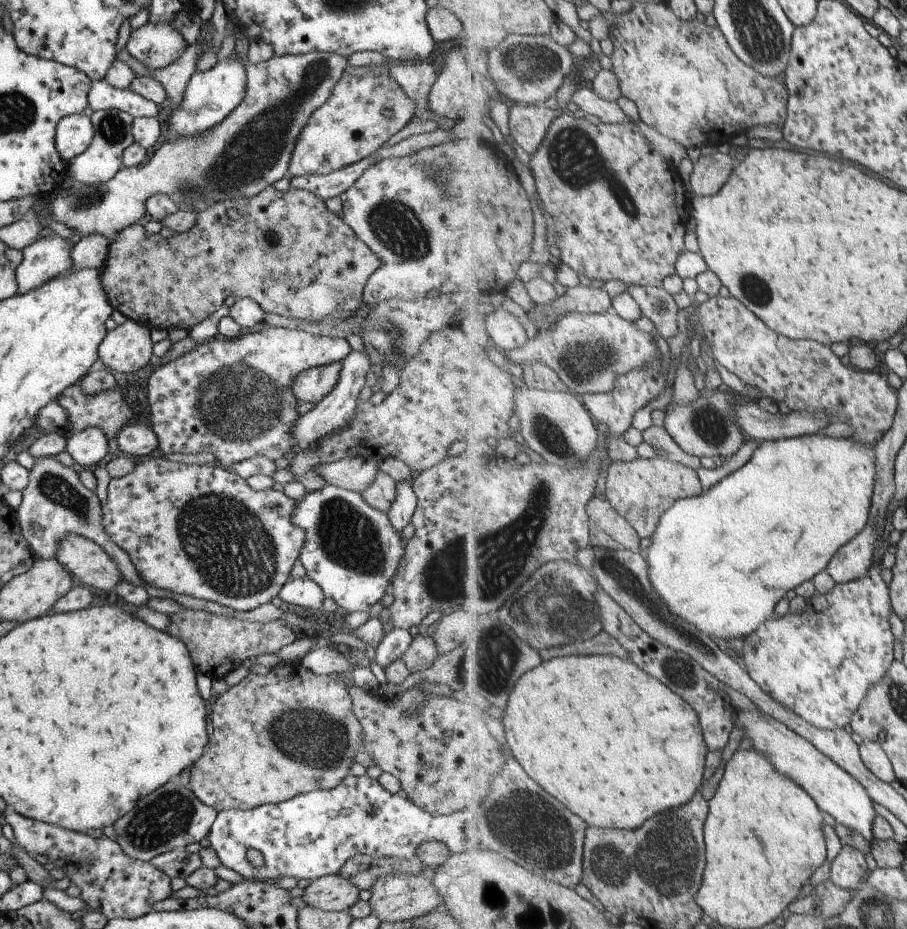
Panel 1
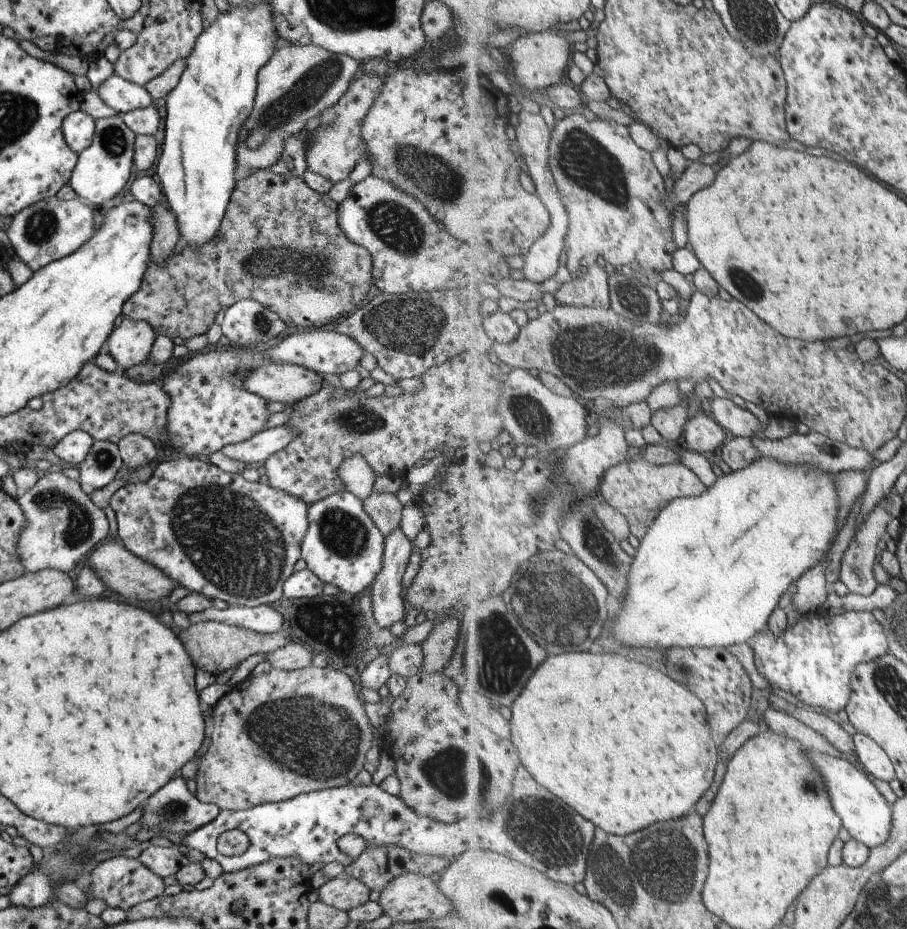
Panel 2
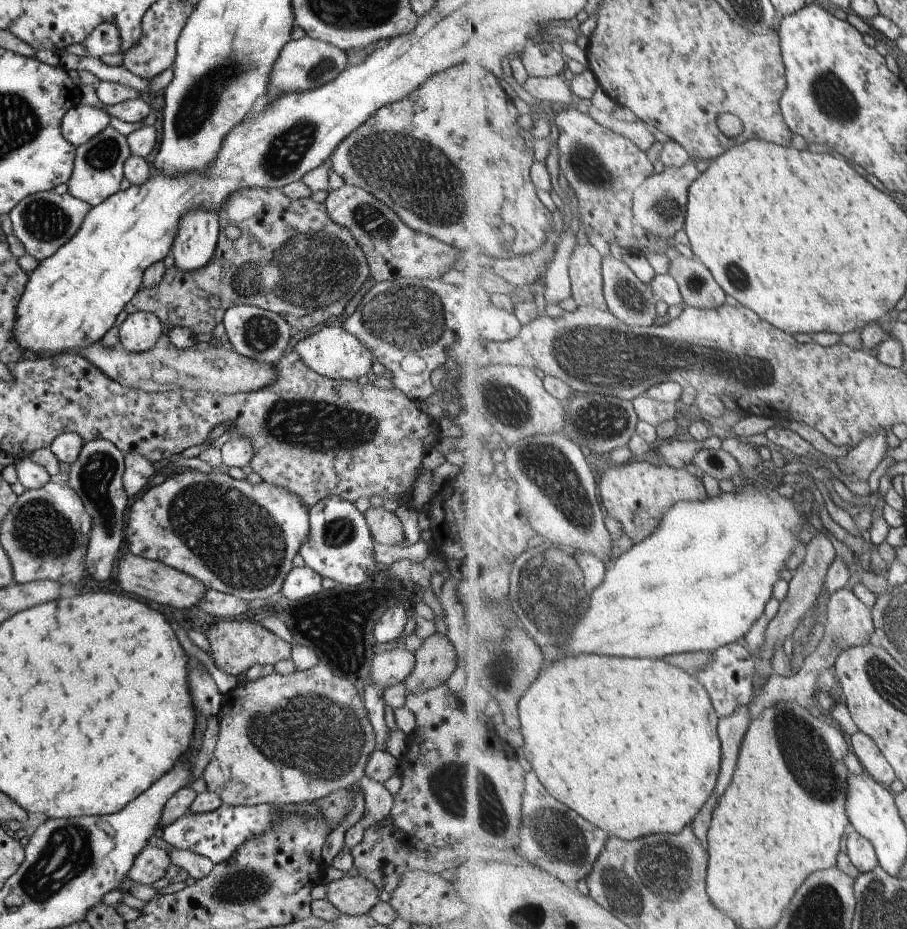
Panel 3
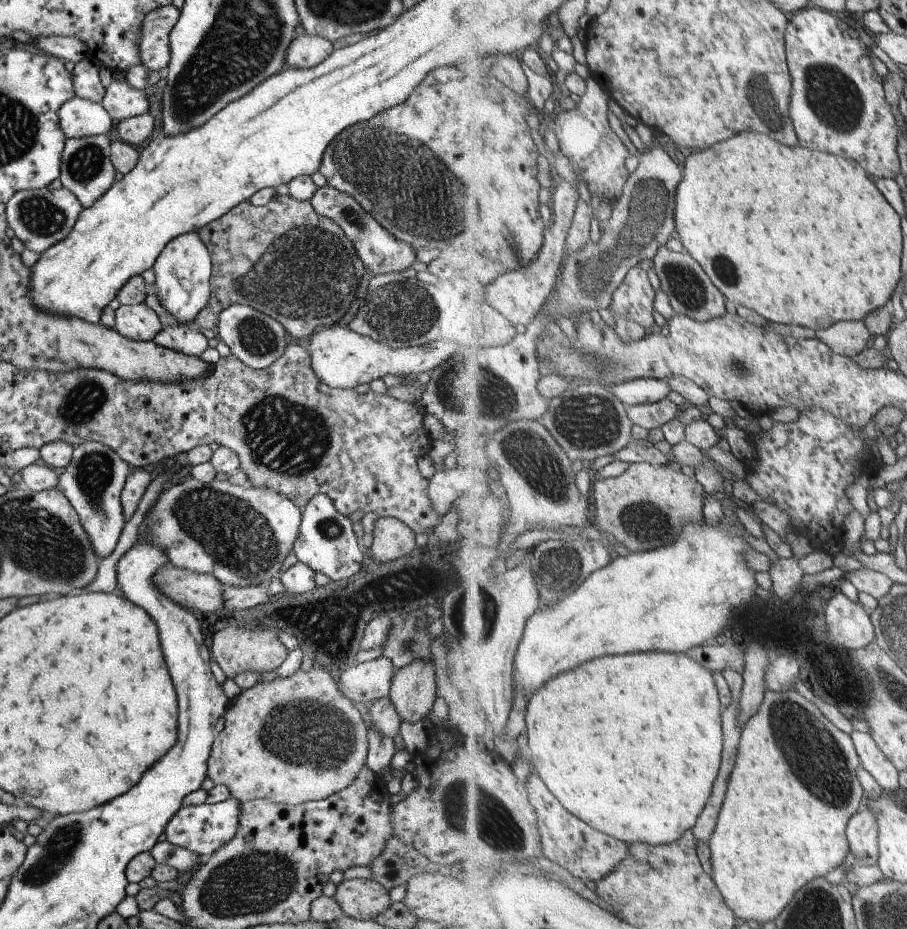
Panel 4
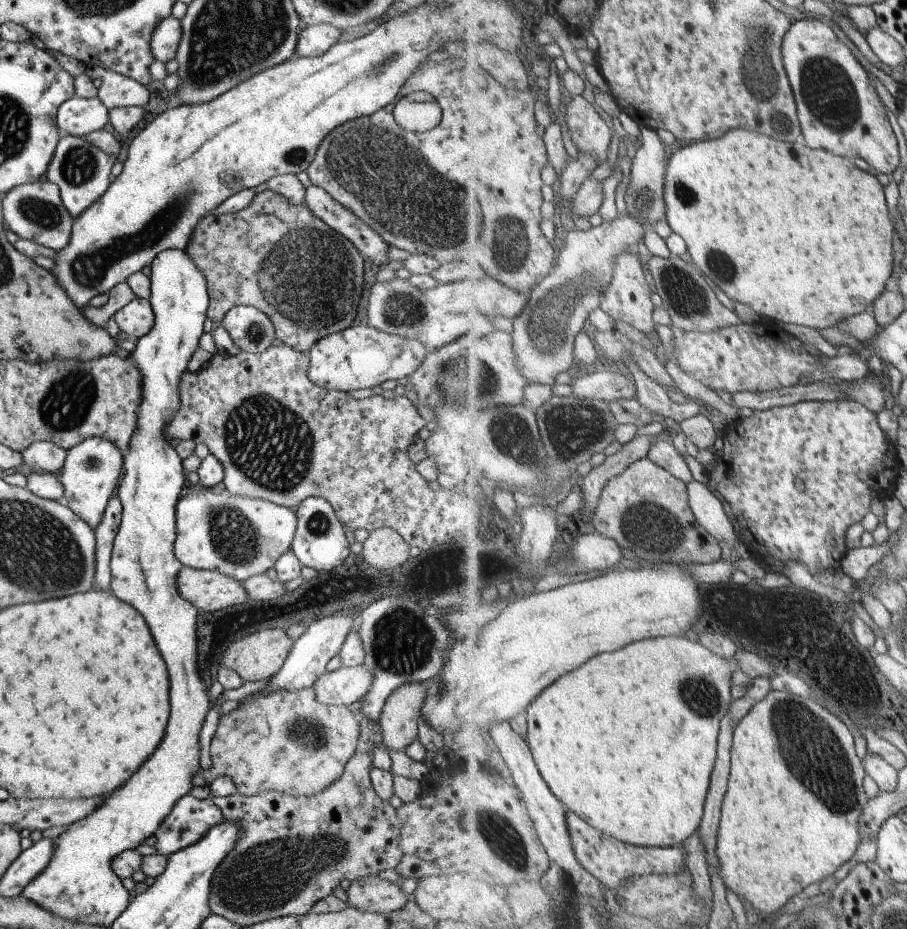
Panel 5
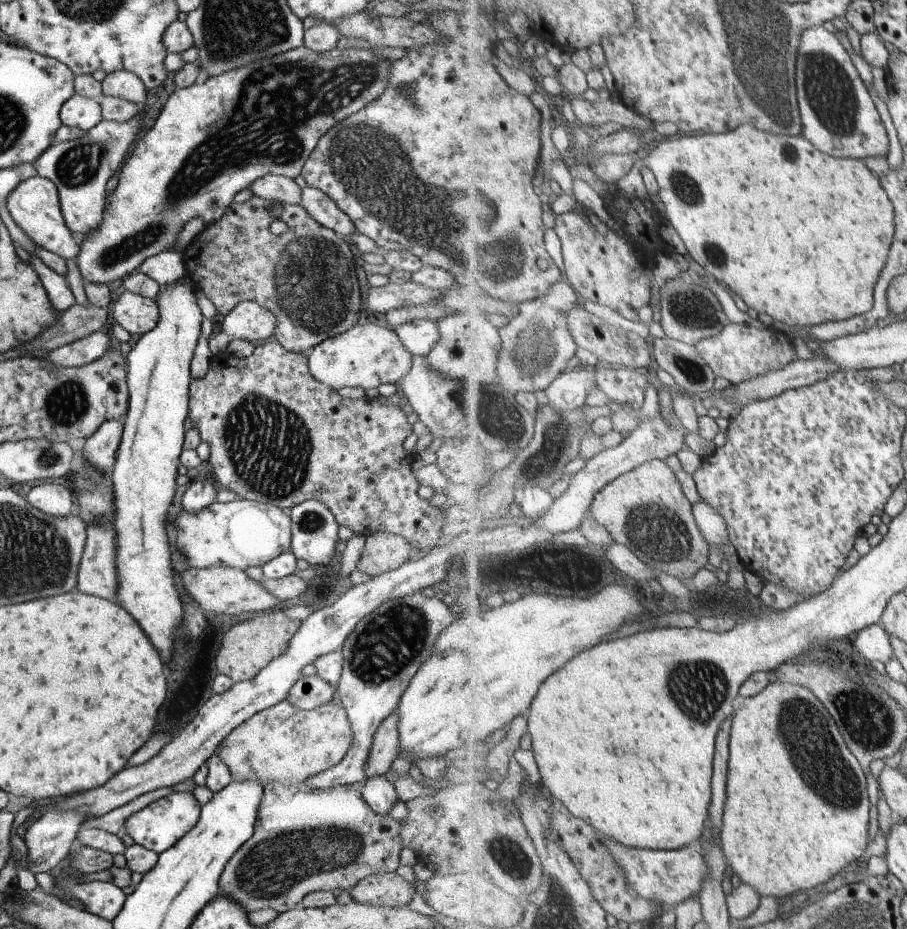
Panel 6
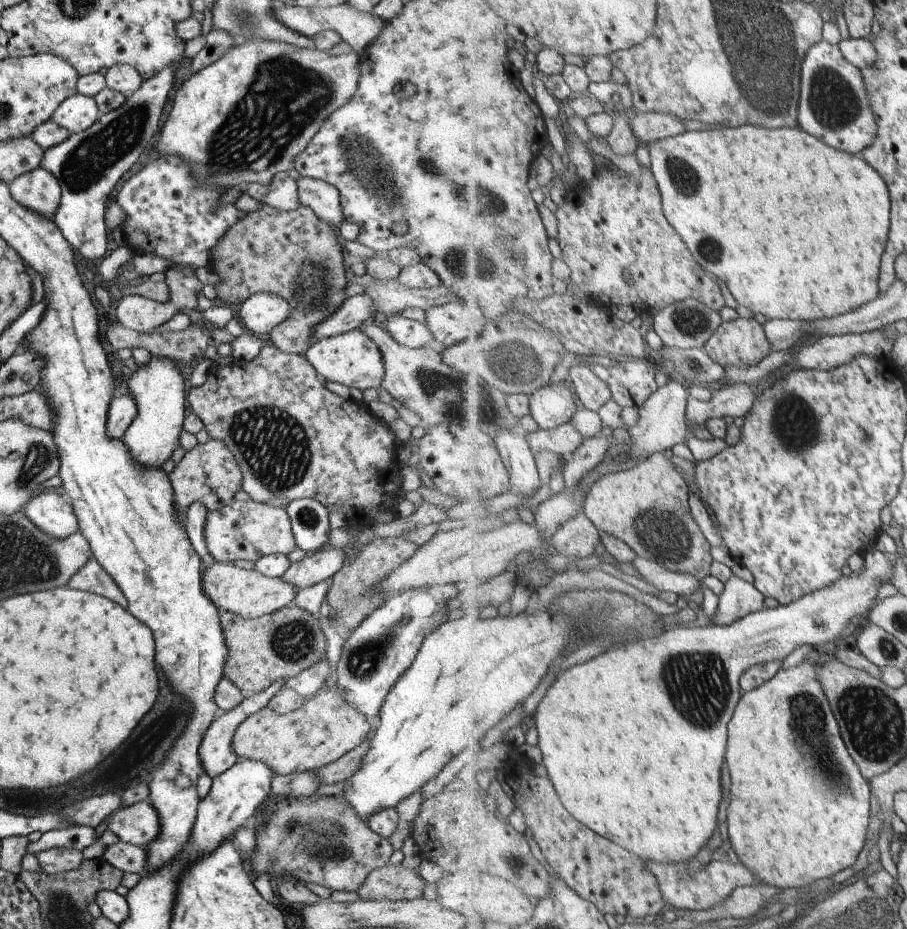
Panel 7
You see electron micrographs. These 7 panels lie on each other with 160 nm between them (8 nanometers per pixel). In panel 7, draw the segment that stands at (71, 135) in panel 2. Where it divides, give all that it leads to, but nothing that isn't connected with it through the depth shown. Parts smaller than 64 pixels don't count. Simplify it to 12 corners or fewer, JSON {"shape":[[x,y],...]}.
{"shape":[[75,92],[50,120],[71,134],[101,115],[92,97]]}

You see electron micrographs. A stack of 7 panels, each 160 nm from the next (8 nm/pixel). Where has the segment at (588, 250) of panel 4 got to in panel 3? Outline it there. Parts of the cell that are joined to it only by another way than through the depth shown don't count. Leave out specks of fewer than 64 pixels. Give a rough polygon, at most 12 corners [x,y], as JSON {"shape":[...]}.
{"shape":[[696,160],[664,166],[635,190],[635,223],[675,236],[686,222]]}

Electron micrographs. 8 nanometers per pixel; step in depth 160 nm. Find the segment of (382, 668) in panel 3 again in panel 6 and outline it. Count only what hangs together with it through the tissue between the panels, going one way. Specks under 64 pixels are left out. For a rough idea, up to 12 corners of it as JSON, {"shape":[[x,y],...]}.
{"shape":[[302,676],[285,702],[312,710],[335,700],[336,686]]}

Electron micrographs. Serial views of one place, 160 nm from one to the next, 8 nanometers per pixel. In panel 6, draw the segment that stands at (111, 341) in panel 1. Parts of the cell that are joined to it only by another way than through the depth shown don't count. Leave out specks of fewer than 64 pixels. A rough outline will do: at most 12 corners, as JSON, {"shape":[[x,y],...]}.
{"shape":[[119,289],[111,318],[127,333],[155,327],[153,299]]}

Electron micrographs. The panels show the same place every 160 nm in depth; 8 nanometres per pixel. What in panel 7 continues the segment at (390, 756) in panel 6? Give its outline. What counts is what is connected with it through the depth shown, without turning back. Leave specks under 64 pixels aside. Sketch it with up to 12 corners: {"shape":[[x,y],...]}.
{"shape":[[374,728],[354,749],[315,770],[322,783],[347,781],[361,766]]}

